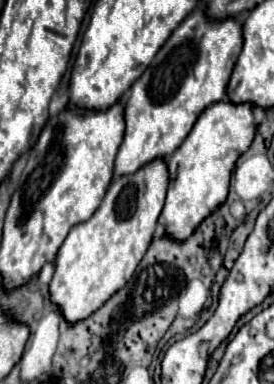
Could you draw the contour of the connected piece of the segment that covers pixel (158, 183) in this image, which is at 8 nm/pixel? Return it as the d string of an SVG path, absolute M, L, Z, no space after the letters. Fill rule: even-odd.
M163 159L151 161L133 175L113 179L93 217L69 231L57 253L55 273L49 283L49 299L69 325L87 319L131 279L151 243L167 185L167 163Z

